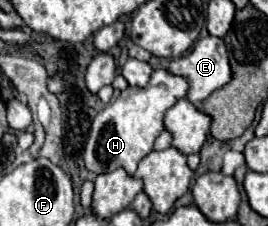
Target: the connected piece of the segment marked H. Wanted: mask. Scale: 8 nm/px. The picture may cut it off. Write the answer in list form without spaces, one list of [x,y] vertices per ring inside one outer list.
[[[155,70],[149,84],[145,88],[129,86],[121,92],[121,96],[109,102],[93,120],[91,132],[85,144],[83,160],[85,168],[93,174],[113,172],[115,168],[125,168],[129,176],[135,174],[137,164],[153,150],[155,138],[163,132],[163,114],[185,96],[189,84],[181,80],[181,76],[169,76],[165,70]]]

